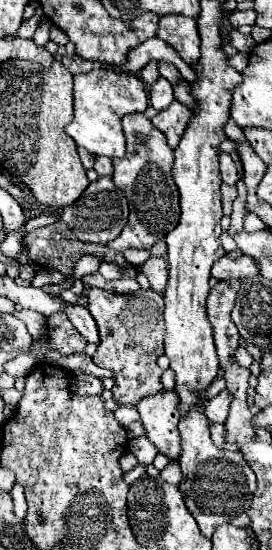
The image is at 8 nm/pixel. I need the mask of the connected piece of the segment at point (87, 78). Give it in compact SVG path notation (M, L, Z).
M108 70L78 74L74 76L74 120L66 126L66 134L76 146L86 148L94 156L122 158L126 154L122 118L132 112L144 112L146 108L148 98L138 76L116 76L116 72Z

